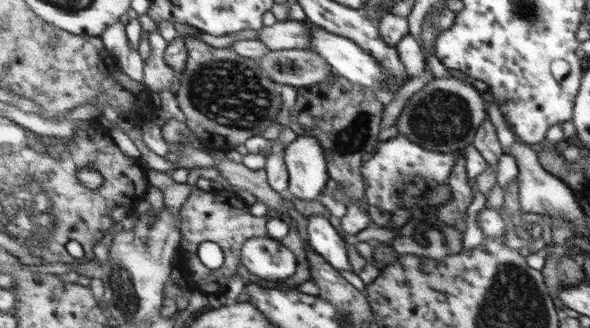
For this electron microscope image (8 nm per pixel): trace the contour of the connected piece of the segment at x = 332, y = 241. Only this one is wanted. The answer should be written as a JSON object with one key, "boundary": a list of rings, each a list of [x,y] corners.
{"boundary":[[[314,214],[307,219],[306,236],[310,247],[322,255],[336,270],[352,271],[348,244],[338,230],[330,224],[329,219],[320,214]]]}

